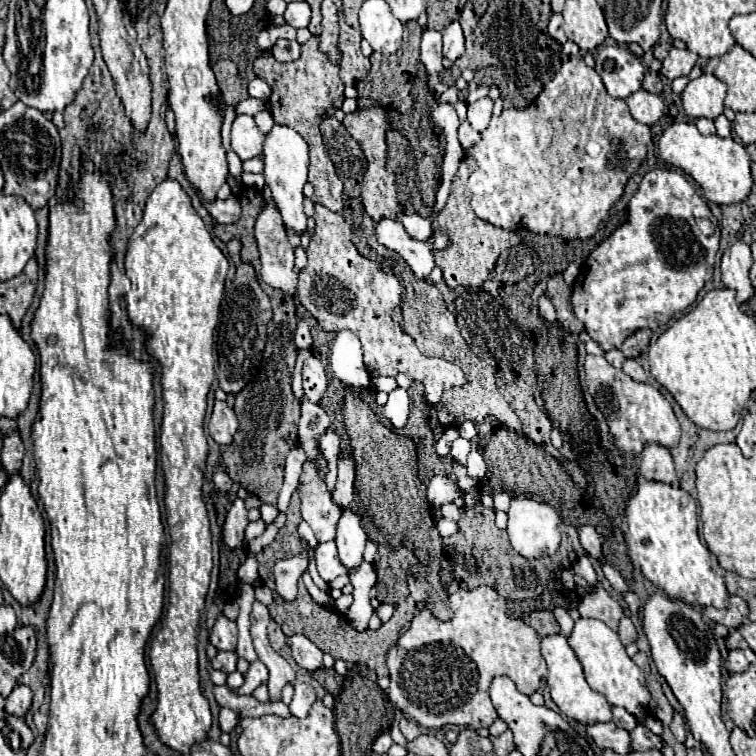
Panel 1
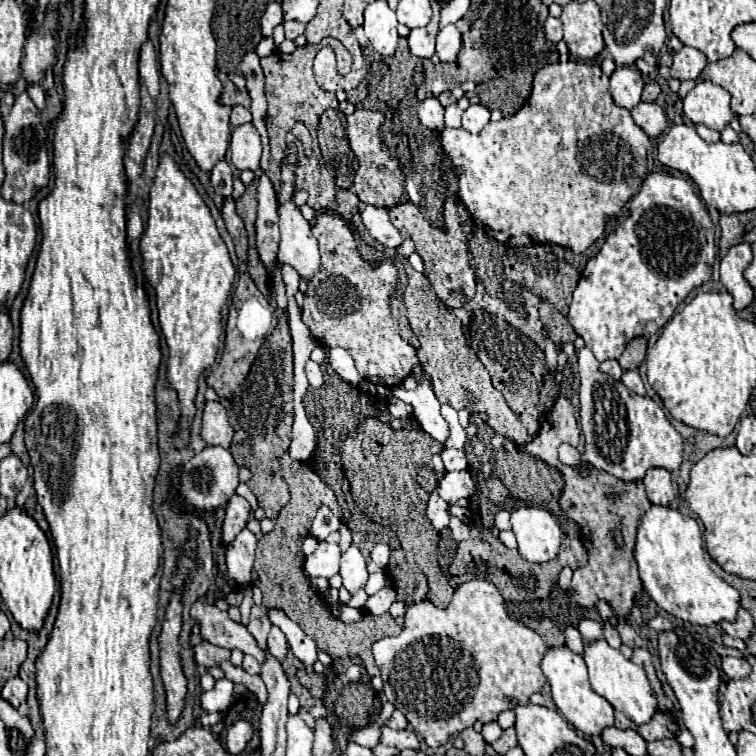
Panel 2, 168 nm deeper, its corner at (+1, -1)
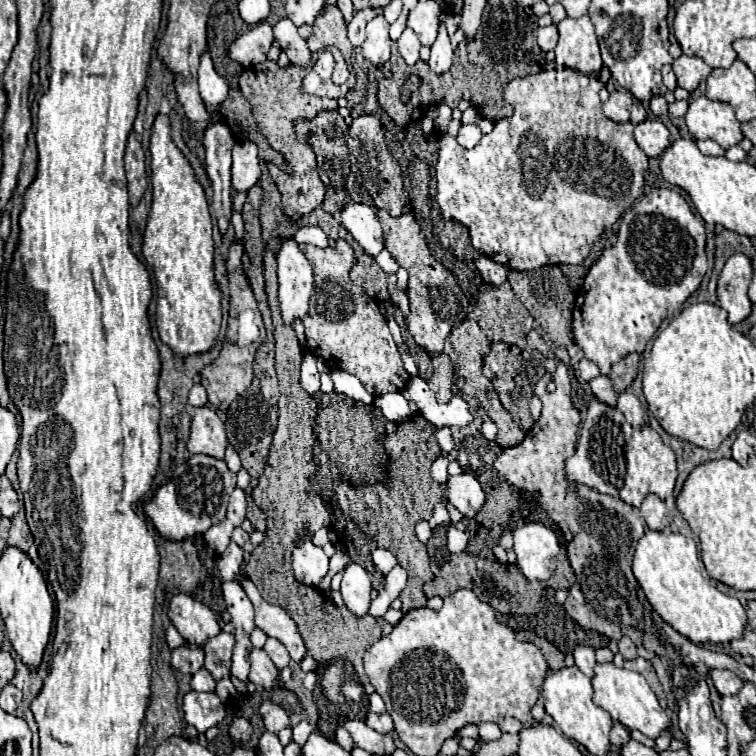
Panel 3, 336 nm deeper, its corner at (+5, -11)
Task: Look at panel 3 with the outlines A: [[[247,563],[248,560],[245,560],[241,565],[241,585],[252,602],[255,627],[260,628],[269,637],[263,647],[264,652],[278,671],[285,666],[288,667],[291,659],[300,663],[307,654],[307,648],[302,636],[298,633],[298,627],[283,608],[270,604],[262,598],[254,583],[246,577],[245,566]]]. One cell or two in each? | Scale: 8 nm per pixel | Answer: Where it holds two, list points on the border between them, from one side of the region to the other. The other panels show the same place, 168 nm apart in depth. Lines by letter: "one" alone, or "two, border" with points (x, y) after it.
A: two, border (269, 637), (275, 637), (283, 645), (290, 659)

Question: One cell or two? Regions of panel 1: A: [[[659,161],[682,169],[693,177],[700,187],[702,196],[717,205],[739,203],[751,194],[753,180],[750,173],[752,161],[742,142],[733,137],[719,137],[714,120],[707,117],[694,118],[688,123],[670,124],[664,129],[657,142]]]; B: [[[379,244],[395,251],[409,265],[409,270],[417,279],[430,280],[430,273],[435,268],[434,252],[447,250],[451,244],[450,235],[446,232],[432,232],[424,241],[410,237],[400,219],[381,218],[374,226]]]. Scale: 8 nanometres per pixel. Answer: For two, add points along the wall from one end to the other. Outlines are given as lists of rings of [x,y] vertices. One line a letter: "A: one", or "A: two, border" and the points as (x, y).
A: two, border (691, 120), (702, 134), (715, 134)
B: one

